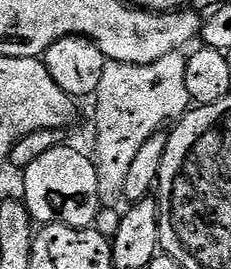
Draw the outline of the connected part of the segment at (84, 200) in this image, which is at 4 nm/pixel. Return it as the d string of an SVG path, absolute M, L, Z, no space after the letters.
M62 144L51 148L51 152L43 152L39 160L35 160L26 168L23 172L23 201L34 223L58 222L80 230L88 230L96 223L103 208L99 196L99 176L96 161L86 154L80 154L73 146Z

